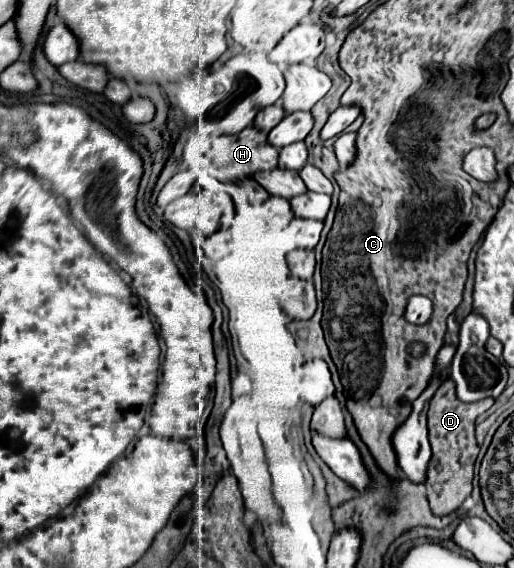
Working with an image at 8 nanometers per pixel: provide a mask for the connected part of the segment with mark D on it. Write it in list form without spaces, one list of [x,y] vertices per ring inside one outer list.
[[[443,380],[437,388],[435,396],[431,398],[429,412],[427,412],[427,428],[429,428],[429,442],[433,448],[433,456],[427,470],[427,498],[435,516],[447,516],[455,512],[467,496],[471,496],[471,482],[473,482],[473,464],[479,454],[479,446],[475,442],[475,420],[481,412],[491,408],[493,400],[481,400],[477,404],[465,404],[455,396],[453,380]]]

